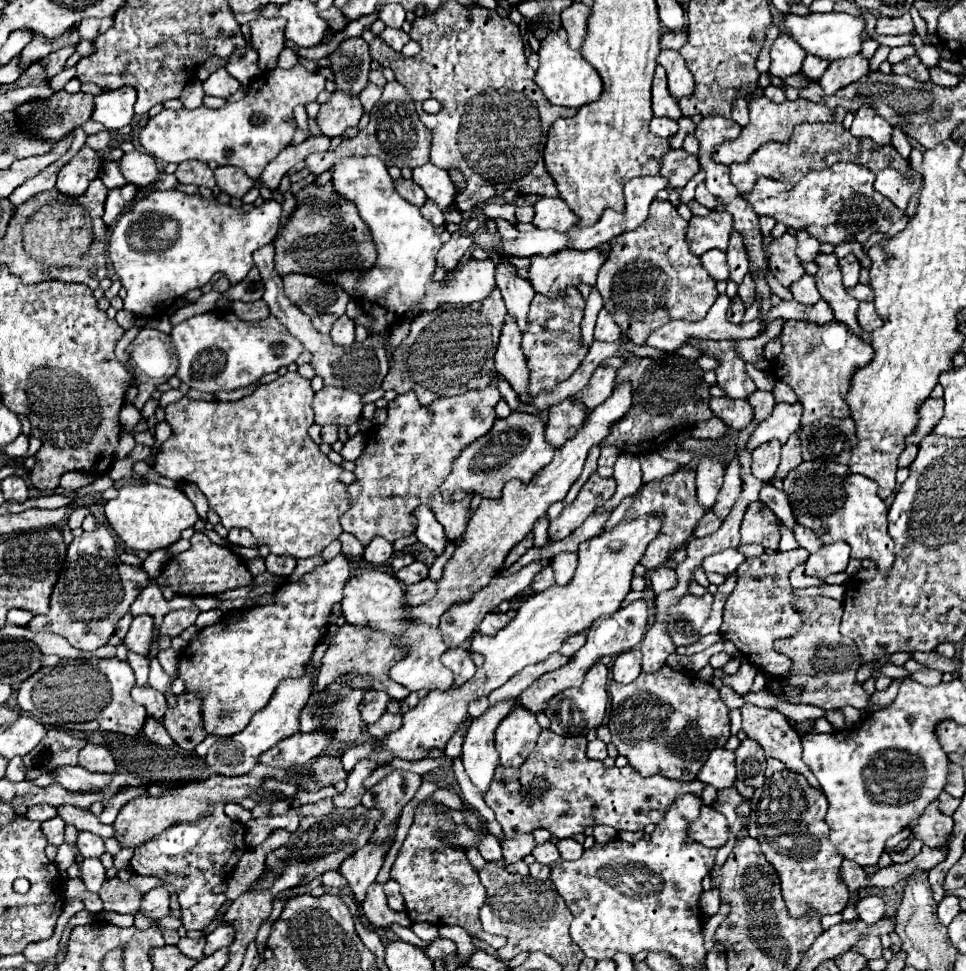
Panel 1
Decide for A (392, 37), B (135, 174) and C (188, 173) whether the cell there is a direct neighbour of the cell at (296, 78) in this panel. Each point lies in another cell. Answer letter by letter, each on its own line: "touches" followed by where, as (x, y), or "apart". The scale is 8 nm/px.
A: apart
B: touches (151, 155)
C: touches (192, 159)

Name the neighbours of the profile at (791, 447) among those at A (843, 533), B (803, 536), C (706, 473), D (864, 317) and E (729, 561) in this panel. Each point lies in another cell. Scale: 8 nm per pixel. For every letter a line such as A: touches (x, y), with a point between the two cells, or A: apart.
A: touches (792, 470)
B: apart
C: apart
D: apart
E: apart

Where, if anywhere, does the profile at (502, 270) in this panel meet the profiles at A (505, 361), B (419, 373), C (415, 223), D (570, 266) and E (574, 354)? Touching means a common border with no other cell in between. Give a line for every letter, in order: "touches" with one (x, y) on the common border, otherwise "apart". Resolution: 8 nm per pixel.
A: touches (515, 322)
B: touches (502, 298)
C: touches (494, 275)
D: touches (532, 285)
E: touches (528, 314)

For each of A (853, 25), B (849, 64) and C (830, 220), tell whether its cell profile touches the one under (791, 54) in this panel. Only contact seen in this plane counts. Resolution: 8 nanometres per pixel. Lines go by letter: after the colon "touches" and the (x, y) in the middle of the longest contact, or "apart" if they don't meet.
A: touches (795, 41)
B: apart
C: apart

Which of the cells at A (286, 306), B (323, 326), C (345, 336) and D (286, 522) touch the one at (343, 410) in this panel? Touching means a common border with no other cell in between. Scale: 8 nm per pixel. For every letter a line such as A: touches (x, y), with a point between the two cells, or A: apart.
A: touches (344, 388)
B: apart
C: apart
D: touches (312, 408)

